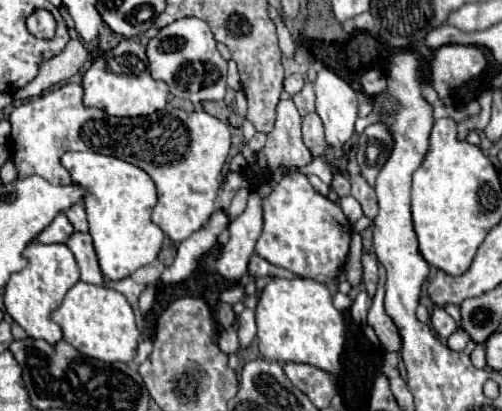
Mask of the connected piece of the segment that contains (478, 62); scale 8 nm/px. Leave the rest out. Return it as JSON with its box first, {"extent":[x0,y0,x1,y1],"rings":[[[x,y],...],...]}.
{"extent":[430,44,486,101],"rings":[[[448,44],[436,49],[430,61],[432,79],[440,101],[444,101],[452,89],[464,85],[468,77],[480,75],[486,67],[486,57],[482,50],[474,45]]]}

